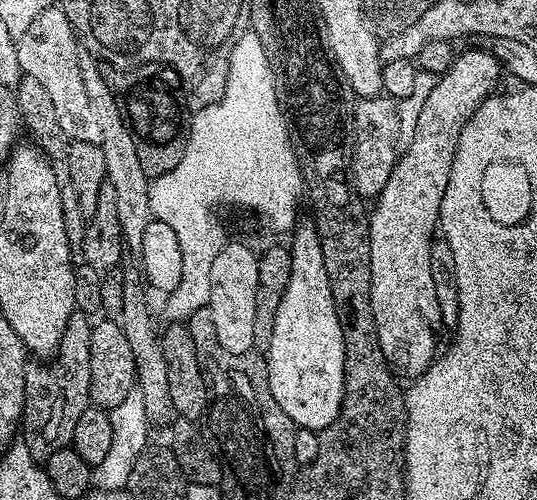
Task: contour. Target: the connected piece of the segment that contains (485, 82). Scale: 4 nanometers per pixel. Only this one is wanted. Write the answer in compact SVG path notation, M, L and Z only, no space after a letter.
M483 47L480 48L473 52L464 52L461 56L459 53L444 75L437 79L430 96L423 103L422 114L418 116L418 124L411 139L399 153L386 186L382 186L382 194L376 197L370 208L370 302L374 306L374 326L378 326L378 342L382 346L382 354L386 354L386 362L401 377L420 376L438 356L436 331L441 331L442 325L433 277L430 275L430 248L438 232L442 194L446 194L446 182L450 182L450 166L454 162L458 138L466 122L472 117L474 110L478 110L481 102L488 99L495 89L492 87L502 77L502 69L495 56Z

